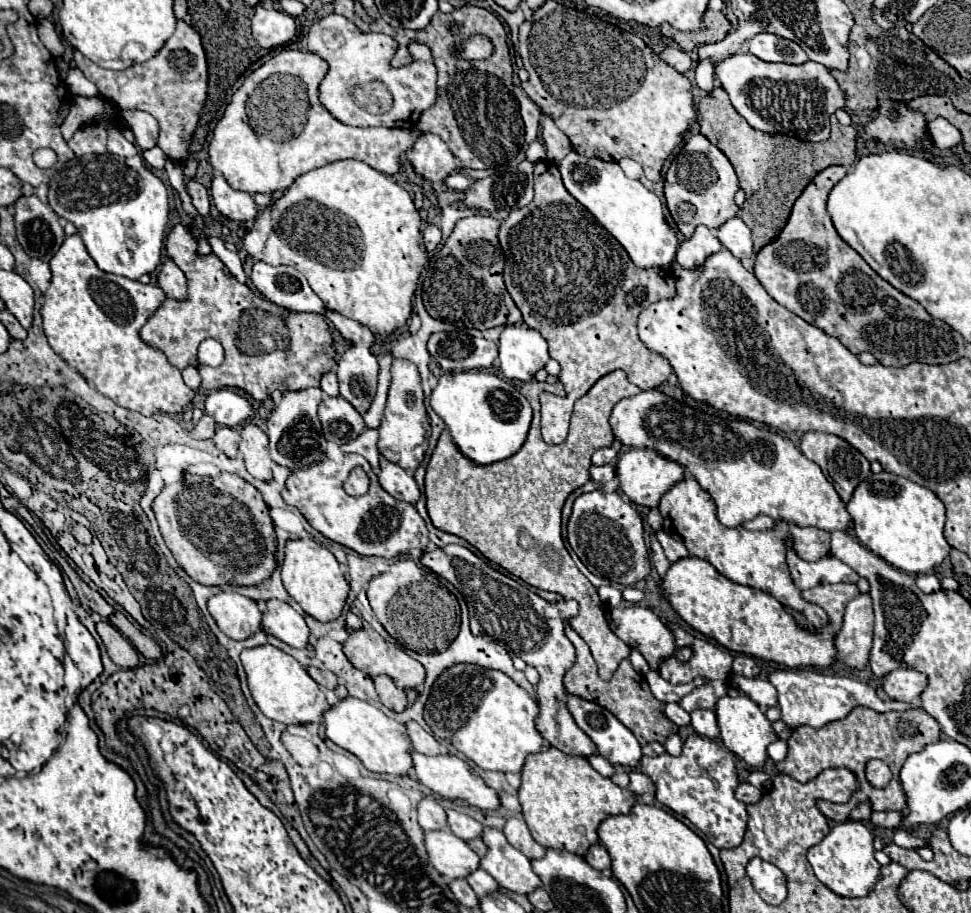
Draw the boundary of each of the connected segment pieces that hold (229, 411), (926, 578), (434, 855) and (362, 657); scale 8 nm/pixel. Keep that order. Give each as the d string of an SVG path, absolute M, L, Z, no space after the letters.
M220 388L208 394L204 412L210 414L220 426L236 428L254 416L254 406L232 388Z
M918 574L916 576L916 586L922 592L936 592L936 590L940 590L940 580L934 574Z
M426 832L424 844L434 868L448 880L466 878L480 868L478 854L452 832Z
M364 624L362 630L358 632L352 632L350 634L350 640L344 642L344 654L346 658L362 672L366 672L368 676L378 676L378 674L386 674L394 680L394 684L398 688L410 688L410 690L416 690L424 684L426 680L426 670L424 666L414 660L412 656L408 656L404 650L400 650L396 644L390 644L386 642L370 624Z

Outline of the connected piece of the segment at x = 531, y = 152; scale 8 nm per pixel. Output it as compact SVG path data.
M532 142L530 146L528 146L528 150L526 150L526 158L530 160L530 162L540 162L540 160L546 160L546 148L542 146L542 142Z

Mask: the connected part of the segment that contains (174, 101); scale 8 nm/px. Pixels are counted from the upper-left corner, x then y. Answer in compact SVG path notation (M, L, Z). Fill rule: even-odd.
M178 20L176 32L166 40L166 44L158 50L156 56L142 64L134 64L126 70L112 72L106 68L100 68L86 56L82 56L80 50L74 50L74 62L88 80L92 80L98 86L98 92L118 108L138 108L148 110L160 124L160 136L158 136L158 148L164 150L164 154L170 160L184 162L188 160L188 148L192 134L200 120L200 110L208 96L208 64L206 54L200 42L200 34L186 24L184 20Z

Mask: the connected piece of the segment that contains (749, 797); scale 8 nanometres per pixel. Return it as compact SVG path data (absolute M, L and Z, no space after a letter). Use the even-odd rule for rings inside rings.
M742 782L742 784L738 784L738 788L736 788L736 798L742 800L742 802L746 802L746 804L758 802L760 796L762 796L762 792L760 792L756 786L752 786L750 782Z

